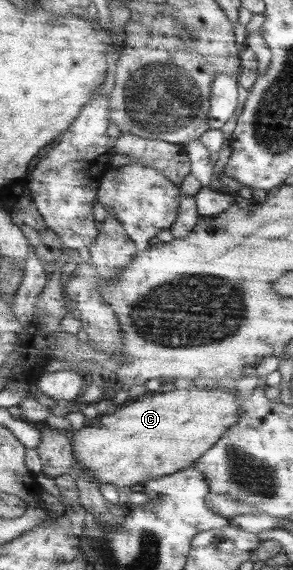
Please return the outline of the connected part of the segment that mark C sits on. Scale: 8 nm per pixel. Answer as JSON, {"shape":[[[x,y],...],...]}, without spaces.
{"shape":[[[191,385],[187,390],[174,389],[165,392],[145,394],[136,401],[128,401],[115,410],[89,421],[73,438],[73,449],[78,469],[89,473],[101,485],[130,487],[147,486],[150,480],[184,470],[194,464],[203,453],[217,443],[222,433],[239,418],[240,395],[229,393],[220,387],[198,389]]]}

